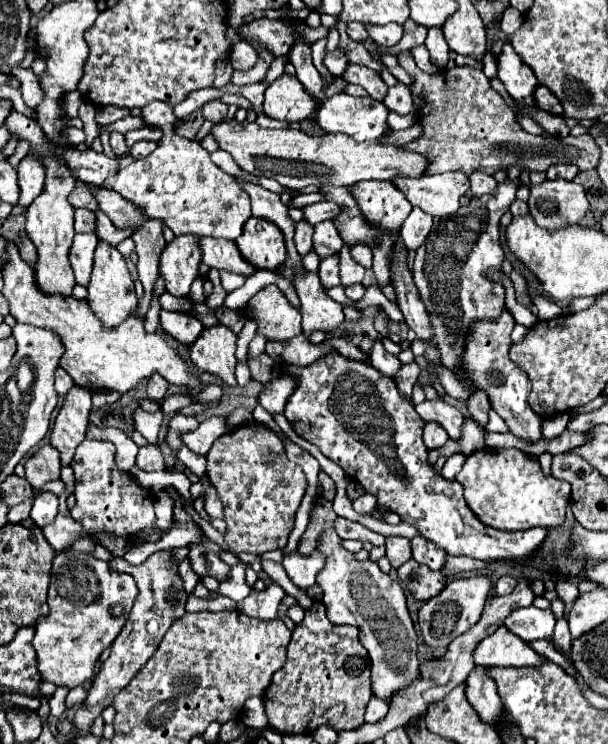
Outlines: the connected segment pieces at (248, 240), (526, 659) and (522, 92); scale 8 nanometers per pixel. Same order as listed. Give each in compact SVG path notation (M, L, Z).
M253 216L245 222L243 234L237 238L237 248L257 270L275 270L275 266L279 266L287 254L283 232L275 224Z
M501 626L495 634L483 638L473 650L475 664L481 666L539 666L541 656L519 636Z
M511 42L503 44L503 50L497 58L497 76L505 84L507 92L515 100L523 100L523 104L533 106L533 90L537 86L537 78L533 70L519 58L513 50Z

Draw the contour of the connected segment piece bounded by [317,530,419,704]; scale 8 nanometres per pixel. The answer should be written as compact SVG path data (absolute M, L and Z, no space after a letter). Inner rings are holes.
M325 530L319 538L319 552L325 554L325 568L317 574L317 584L323 590L323 604L333 624L351 624L359 628L361 642L371 658L373 694L391 704L399 688L407 688L419 678L417 634L407 610L407 598L399 582L383 574L377 562L357 560L341 542L335 530Z

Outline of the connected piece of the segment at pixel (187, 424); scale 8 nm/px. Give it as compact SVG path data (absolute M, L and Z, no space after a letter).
M177 414L171 422L169 422L169 428L167 428L167 434L165 434L165 442L167 446L173 450L173 456L177 460L177 452L179 448L183 446L183 440L181 436L195 430L199 426L199 420L195 416L183 416L183 414Z

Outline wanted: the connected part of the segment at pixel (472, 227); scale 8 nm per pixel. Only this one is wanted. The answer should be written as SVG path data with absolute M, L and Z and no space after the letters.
M509 180L499 184L495 196L485 194L481 198L473 198L471 204L459 208L457 214L441 218L431 228L425 242L415 250L413 278L421 302L427 306L433 336L429 340L415 340L411 350L415 356L421 356L435 344L443 366L449 368L459 384L469 392L475 392L475 384L461 368L465 340L477 322L497 320L505 310L505 288L501 282L489 278L489 270L501 272L503 250L499 242L499 218L509 210L519 186L521 184Z

